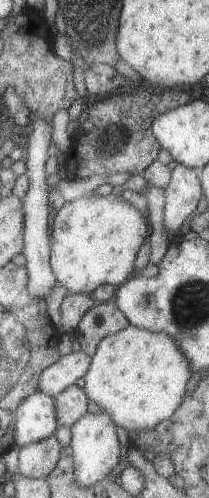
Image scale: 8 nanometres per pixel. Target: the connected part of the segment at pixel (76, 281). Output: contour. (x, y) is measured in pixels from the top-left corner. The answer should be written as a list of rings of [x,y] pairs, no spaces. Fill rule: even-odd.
[[[118,191],[108,196],[87,196],[66,202],[59,212],[53,213],[51,219],[51,267],[56,282],[65,286],[68,292],[92,295],[99,286],[112,285],[118,288],[129,281],[135,274],[135,260],[141,246],[149,238],[151,226],[137,208],[123,198]]]

